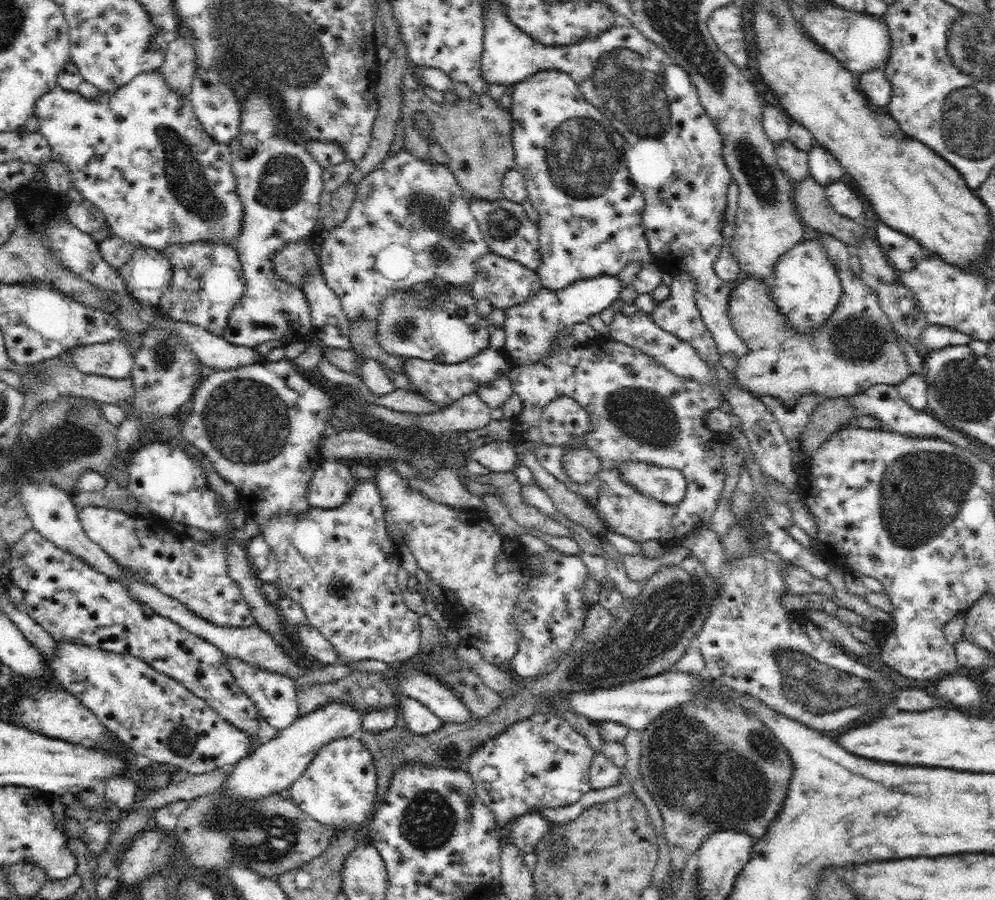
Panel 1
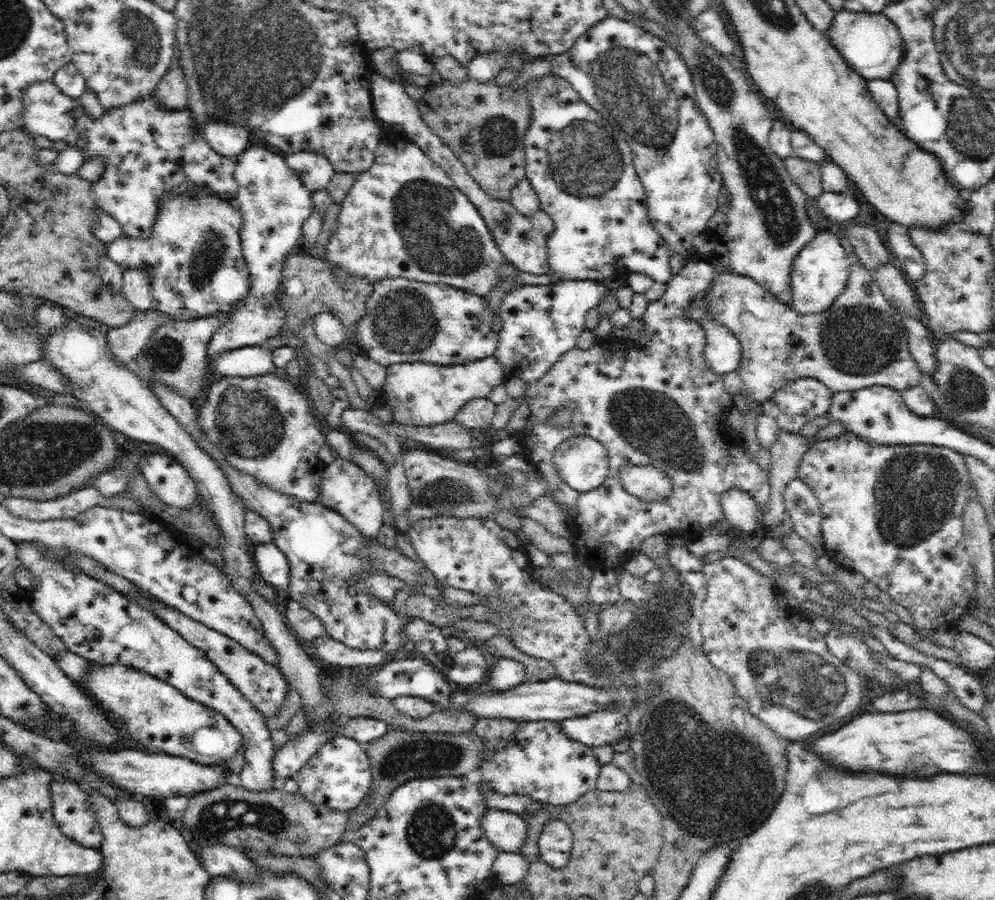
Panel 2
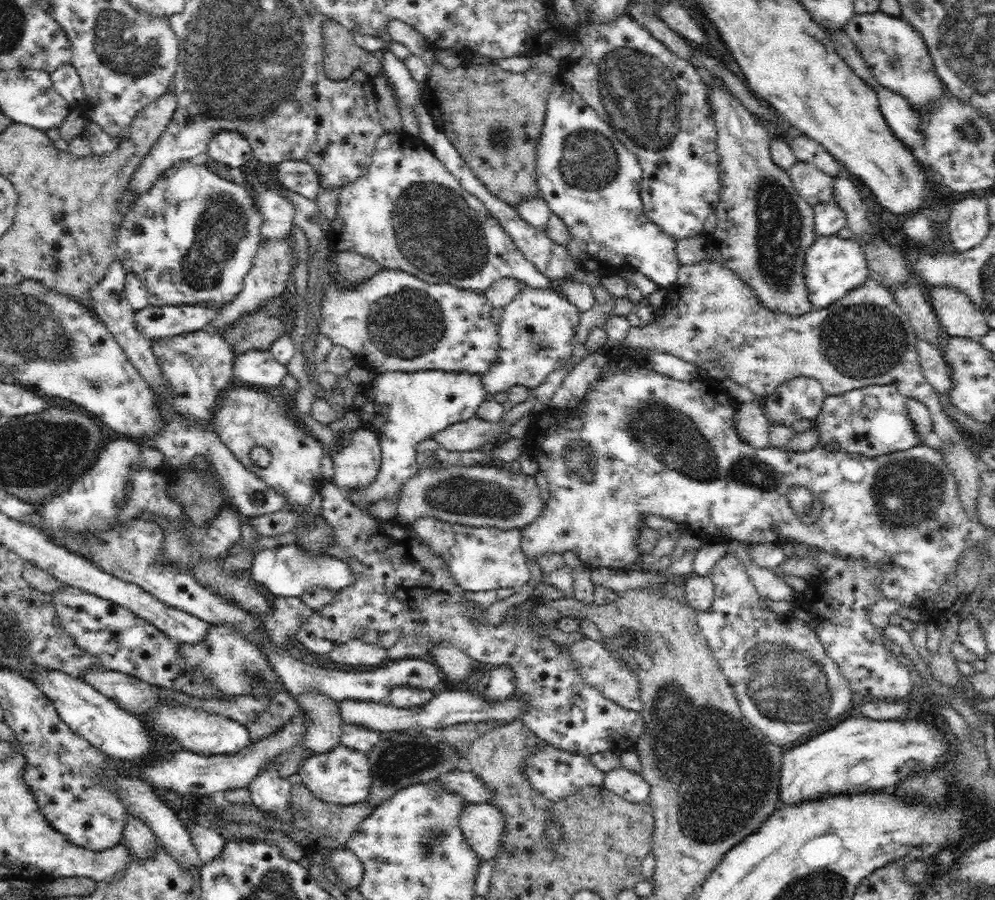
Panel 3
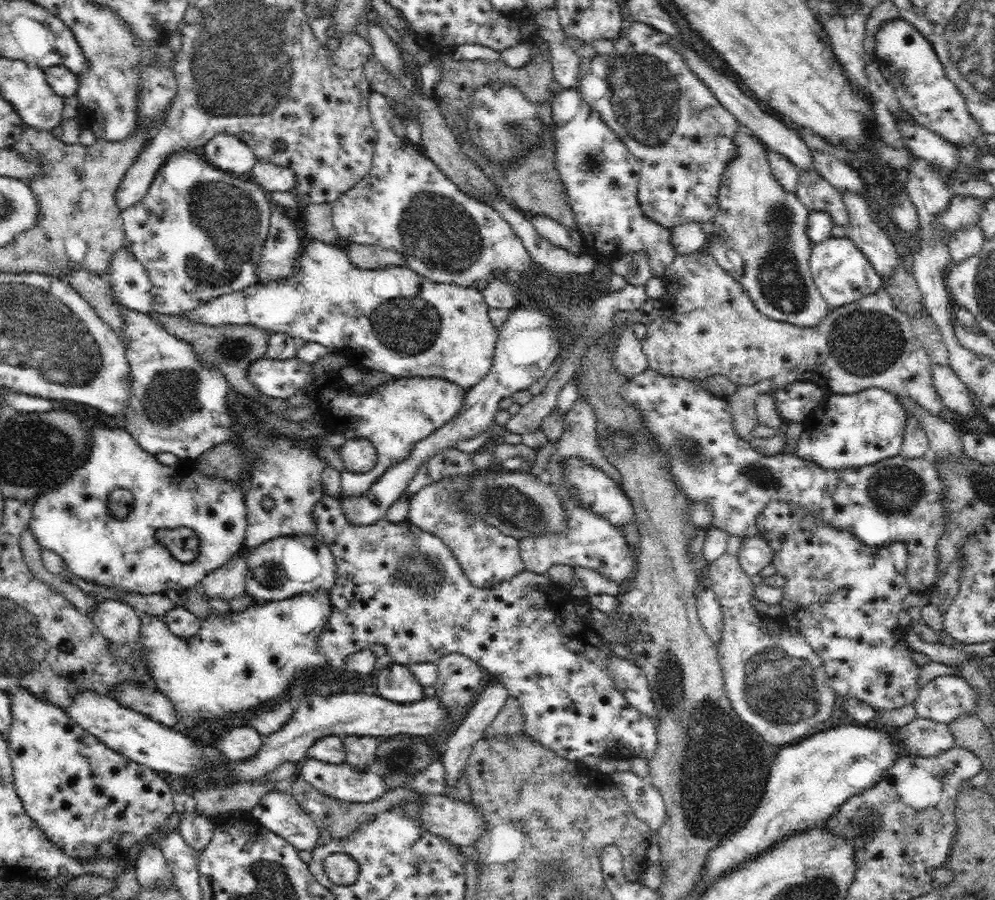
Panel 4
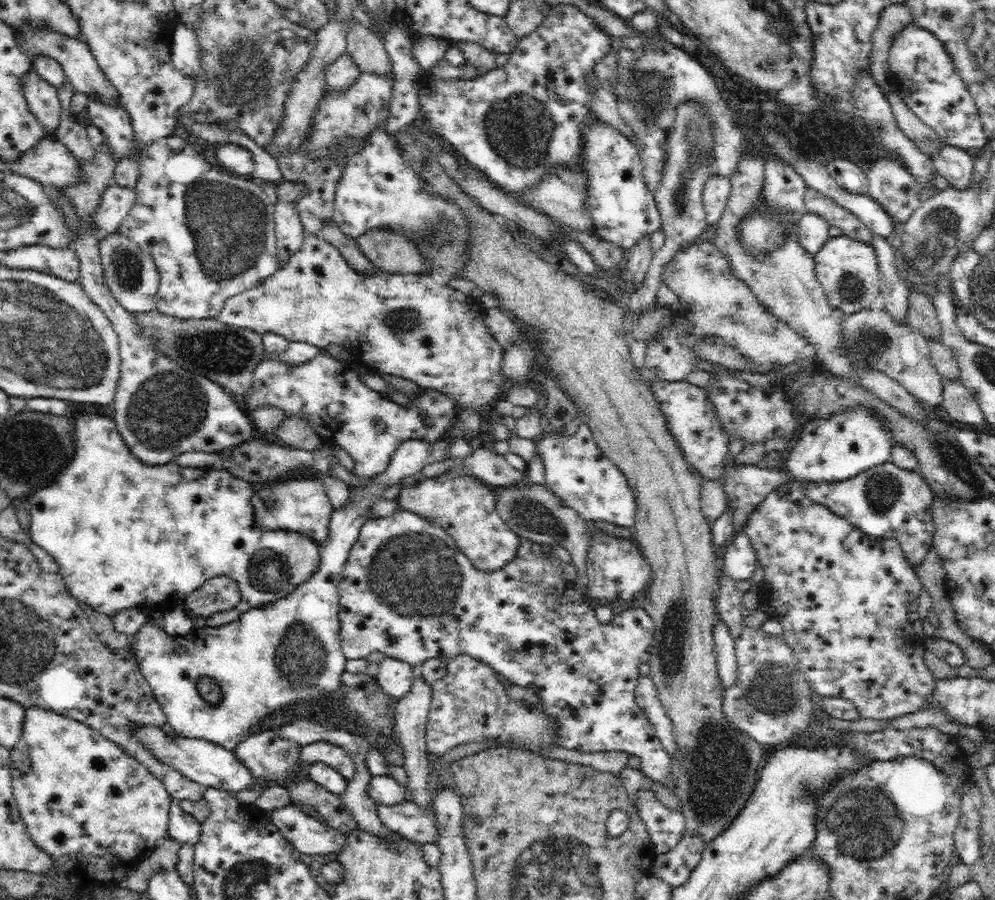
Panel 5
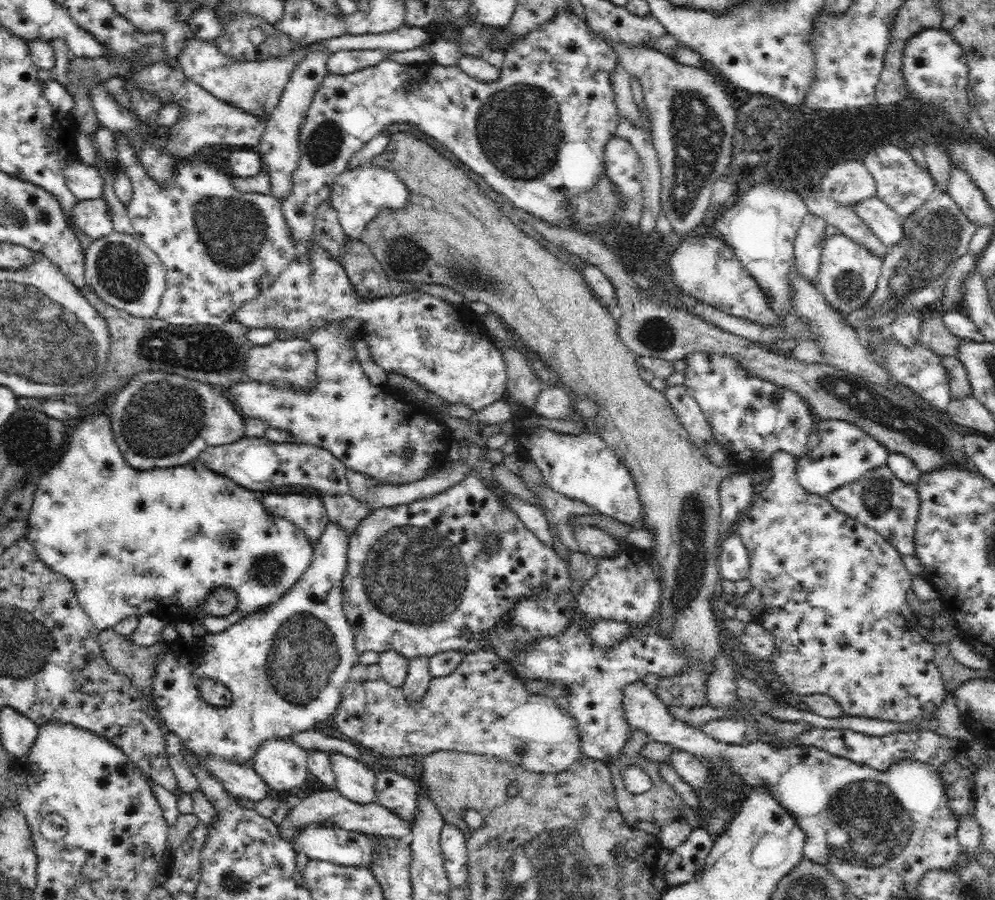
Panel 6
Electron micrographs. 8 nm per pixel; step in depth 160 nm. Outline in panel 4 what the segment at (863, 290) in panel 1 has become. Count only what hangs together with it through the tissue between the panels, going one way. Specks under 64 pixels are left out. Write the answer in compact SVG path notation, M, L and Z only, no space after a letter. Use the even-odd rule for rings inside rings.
M697 251L688 255L678 254L672 265L666 270L662 280L666 284L666 294L660 300L663 304L662 312L654 318L651 324L647 325L646 336L641 340L642 350L649 368L661 376L676 376L699 381L702 378L722 374L722 376L728 377L734 384L744 386L752 386L752 384L756 384L760 380L769 380L772 382L772 393L775 389L784 388L786 385L796 381L816 383L826 394L832 395L852 394L866 390L867 388L878 387L899 395L899 398L914 400L924 410L932 413L932 416L940 416L940 410L942 410L944 404L933 383L933 364L931 359L928 356L927 350L922 346L922 343L915 337L913 323L908 319L908 315L895 307L892 298L886 293L883 287L876 294L860 298L860 300L856 300L852 304L831 309L828 316L815 327L801 327L792 323L774 320L758 312L758 309L754 306L754 302L752 302L750 296L744 291L744 288L737 280L734 280L734 277L730 273L723 270L708 252Z

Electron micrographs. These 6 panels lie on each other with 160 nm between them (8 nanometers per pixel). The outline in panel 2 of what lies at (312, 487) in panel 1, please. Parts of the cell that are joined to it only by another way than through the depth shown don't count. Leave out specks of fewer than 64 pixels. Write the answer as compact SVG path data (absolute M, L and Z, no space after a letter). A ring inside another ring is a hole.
M336 455L336 458L324 469L318 497L317 502L336 510L365 537L376 538L384 520L383 502L380 500L380 493L374 480L359 465Z

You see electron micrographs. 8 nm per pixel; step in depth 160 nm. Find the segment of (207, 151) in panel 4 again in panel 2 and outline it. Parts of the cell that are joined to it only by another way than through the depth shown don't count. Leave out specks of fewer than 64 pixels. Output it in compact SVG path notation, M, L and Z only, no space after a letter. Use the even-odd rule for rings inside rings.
M212 119L204 124L202 133L212 149L224 156L238 156L252 142L244 126L224 119Z

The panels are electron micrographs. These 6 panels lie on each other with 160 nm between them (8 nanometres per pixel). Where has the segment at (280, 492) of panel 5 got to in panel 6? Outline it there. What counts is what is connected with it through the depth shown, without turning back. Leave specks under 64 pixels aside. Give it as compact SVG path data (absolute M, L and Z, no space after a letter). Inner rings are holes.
M264 494L264 509L272 516L288 519L306 533L314 546L330 523L319 494Z

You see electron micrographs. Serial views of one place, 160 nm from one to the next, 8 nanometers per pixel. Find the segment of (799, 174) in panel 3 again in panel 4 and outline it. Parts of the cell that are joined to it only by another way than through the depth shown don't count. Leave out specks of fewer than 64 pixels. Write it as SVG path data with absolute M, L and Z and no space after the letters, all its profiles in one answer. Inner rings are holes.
M816 171L800 172L795 193L808 210L828 212L834 225L848 230L848 209L842 192Z

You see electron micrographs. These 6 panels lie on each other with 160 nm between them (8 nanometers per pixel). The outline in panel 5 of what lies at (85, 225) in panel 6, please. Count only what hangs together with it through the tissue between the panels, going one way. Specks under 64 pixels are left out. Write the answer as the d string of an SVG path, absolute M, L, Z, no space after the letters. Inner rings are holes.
M114 185L102 192L102 200L92 214L93 222L101 233L118 233L119 226L136 204L136 191L130 187Z

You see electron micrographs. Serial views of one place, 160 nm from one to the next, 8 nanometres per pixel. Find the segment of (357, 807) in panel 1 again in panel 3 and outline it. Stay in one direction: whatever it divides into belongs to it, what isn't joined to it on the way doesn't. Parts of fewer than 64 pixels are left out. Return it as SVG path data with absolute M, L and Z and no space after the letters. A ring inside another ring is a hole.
M340 744L332 752L307 754L305 762L297 771L301 782L316 796L329 803L351 805L365 802L372 787L372 769L369 756L364 752Z

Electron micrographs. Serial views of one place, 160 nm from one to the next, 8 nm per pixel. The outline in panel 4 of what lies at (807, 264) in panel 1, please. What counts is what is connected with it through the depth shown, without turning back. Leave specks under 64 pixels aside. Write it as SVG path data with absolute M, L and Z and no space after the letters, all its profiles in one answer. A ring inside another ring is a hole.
M849 237L833 238L816 243L810 256L810 271L816 287L830 309L852 304L860 298L876 294L883 287L882 278L868 258Z

